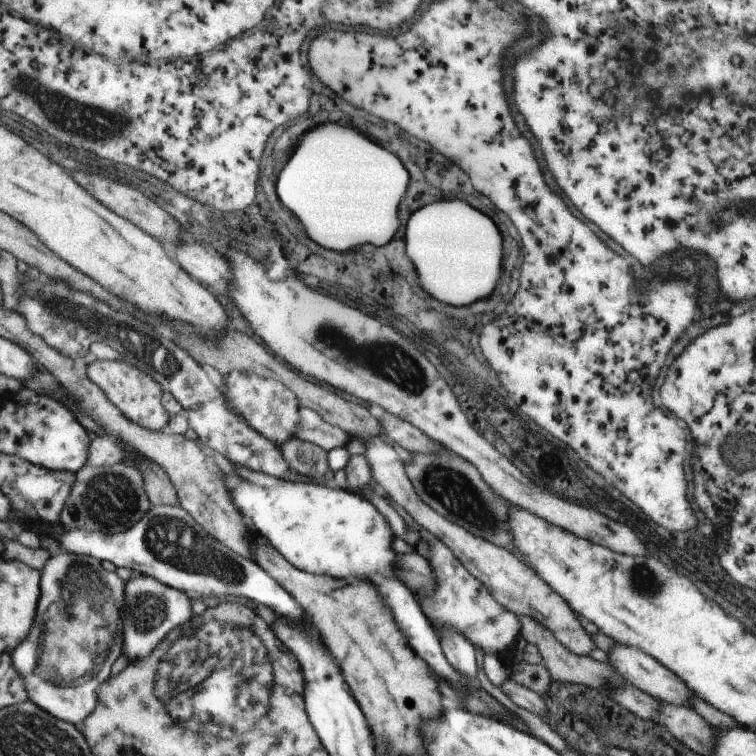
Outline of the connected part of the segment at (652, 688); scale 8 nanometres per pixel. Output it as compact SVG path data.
M616 644L610 653L608 653L608 664L628 682L629 685L635 686L648 693L658 701L669 705L685 706L692 709L692 698L695 693L689 688L684 680L671 669L666 668L663 663L657 661L655 657L648 656L648 653L642 652L639 648L632 648L631 645Z

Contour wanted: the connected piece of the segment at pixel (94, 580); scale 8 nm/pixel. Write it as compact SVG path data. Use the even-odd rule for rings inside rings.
M64 550L55 553L42 572L43 599L40 602L39 618L36 619L36 628L32 628L32 636L28 636L28 640L24 640L20 648L16 648L16 668L20 670L24 680L28 680L32 701L54 716L75 724L86 734L87 720L99 707L98 694L104 686L104 680L108 680L110 676L110 666L122 654L120 612L124 606L124 582L116 572L105 570L100 559Z

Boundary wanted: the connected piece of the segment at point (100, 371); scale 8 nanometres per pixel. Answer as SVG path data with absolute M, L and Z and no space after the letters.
M98 359L89 365L87 374L98 386L102 387L108 400L134 424L148 428L152 432L161 431L168 418L168 411L162 402L163 388L153 376L148 376L143 369L136 368L120 360Z

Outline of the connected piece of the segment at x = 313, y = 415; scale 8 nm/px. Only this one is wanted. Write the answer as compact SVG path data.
M300 407L300 430L297 437L324 448L326 452L336 447L344 447L351 436L343 428L328 424L320 413L313 409Z

